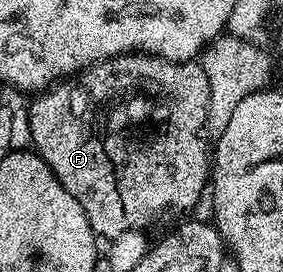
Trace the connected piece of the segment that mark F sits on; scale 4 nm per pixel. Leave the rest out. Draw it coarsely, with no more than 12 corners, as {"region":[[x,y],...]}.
{"region":[[122,53],[28,105],[99,238],[208,189],[208,77]]}

